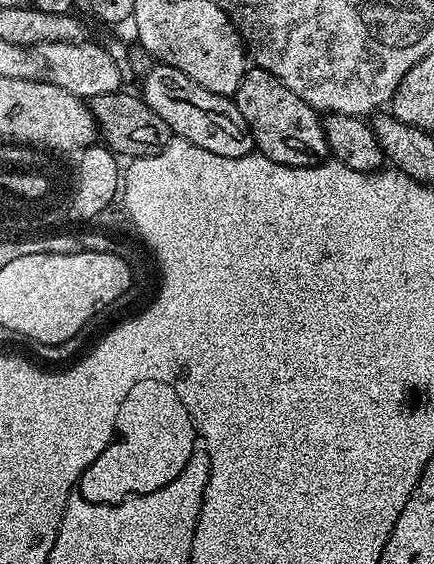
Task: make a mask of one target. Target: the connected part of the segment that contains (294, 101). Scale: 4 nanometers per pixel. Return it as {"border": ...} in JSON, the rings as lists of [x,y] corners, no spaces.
{"border":[[[254,66],[248,67],[233,99],[253,134],[258,155],[294,168],[304,168],[306,164],[328,159],[329,149],[320,113],[297,98],[297,94],[273,78],[273,74]]]}

